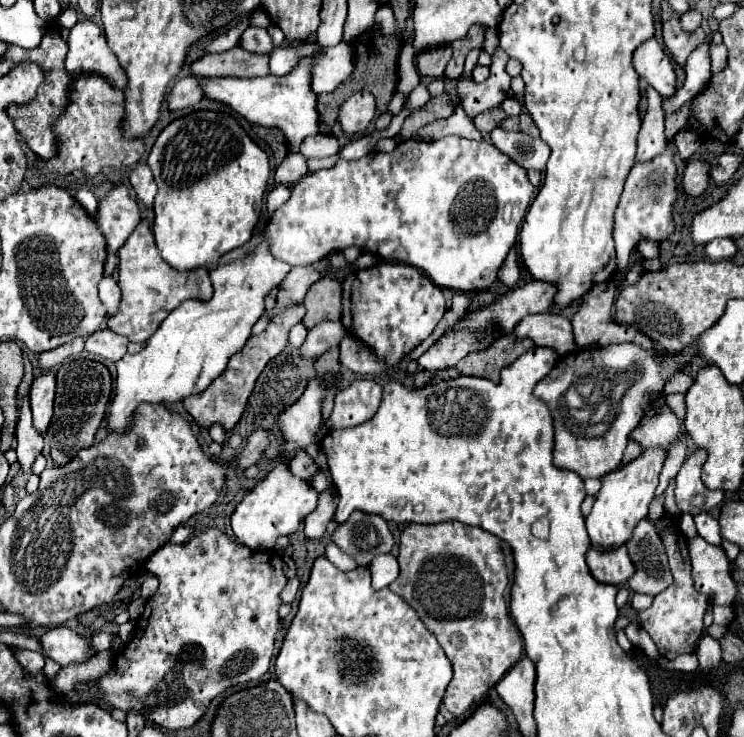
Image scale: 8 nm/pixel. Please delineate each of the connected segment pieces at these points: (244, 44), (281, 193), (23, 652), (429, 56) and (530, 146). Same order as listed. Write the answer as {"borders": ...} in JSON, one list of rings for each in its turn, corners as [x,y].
{"borders":[[[[248,27],[240,37],[240,47],[250,53],[270,53],[272,39],[264,27]]],[[[278,185],[276,189],[272,189],[272,191],[268,193],[268,197],[266,197],[266,213],[268,213],[268,217],[272,217],[272,213],[274,213],[280,205],[284,205],[284,203],[288,201],[288,197],[290,197],[290,187]]],[[[12,647],[12,653],[14,653],[16,661],[30,673],[36,673],[44,667],[44,657],[40,653],[34,653],[28,649],[18,649],[18,647]]],[[[436,47],[436,49],[428,49],[428,51],[420,53],[418,55],[418,71],[420,71],[420,75],[434,77],[434,79],[444,77],[444,69],[446,69],[450,57],[452,57],[450,47]]],[[[496,127],[490,133],[490,139],[502,153],[506,153],[516,165],[524,167],[526,171],[528,169],[542,171],[548,161],[548,153],[550,153],[548,145],[544,141],[534,141],[524,133],[510,133],[504,131],[502,127]]]]}

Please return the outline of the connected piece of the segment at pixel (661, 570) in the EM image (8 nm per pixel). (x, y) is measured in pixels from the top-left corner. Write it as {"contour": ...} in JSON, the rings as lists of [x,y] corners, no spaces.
{"contour":[[[642,519],[634,527],[632,539],[626,541],[626,549],[636,567],[636,573],[628,579],[632,591],[654,597],[672,583],[664,545],[648,519]]]}

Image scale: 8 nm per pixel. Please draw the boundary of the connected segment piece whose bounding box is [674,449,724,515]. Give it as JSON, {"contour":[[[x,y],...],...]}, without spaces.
{"contour":[[[696,449],[684,461],[680,473],[676,475],[674,499],[682,513],[690,513],[690,515],[706,513],[724,499],[722,491],[710,491],[702,485],[700,471],[702,471],[704,461],[706,461],[706,451]]]}

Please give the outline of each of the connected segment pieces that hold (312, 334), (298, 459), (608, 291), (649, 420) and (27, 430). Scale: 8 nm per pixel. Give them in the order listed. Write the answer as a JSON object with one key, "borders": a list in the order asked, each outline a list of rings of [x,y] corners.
{"borders":[[[[324,321],[316,327],[312,327],[306,335],[306,341],[300,347],[300,355],[314,359],[320,357],[324,351],[328,351],[330,347],[336,347],[344,337],[346,337],[346,329],[342,323],[332,323],[332,321]]],[[[300,451],[300,453],[290,461],[290,469],[292,469],[292,473],[294,473],[298,479],[312,479],[312,477],[320,471],[318,463],[316,463],[306,451]]],[[[604,281],[604,283],[598,283],[594,285],[588,293],[584,293],[582,301],[580,301],[580,307],[578,307],[578,313],[572,318],[574,347],[576,349],[586,349],[586,347],[592,347],[592,345],[608,345],[612,339],[616,341],[634,341],[638,345],[642,345],[644,349],[652,349],[656,351],[654,343],[638,333],[636,329],[630,329],[630,327],[622,327],[622,325],[614,325],[612,321],[612,303],[614,303],[614,295],[616,295],[616,285],[614,281]]],[[[660,397],[642,419],[640,427],[634,429],[634,435],[630,439],[638,441],[642,449],[648,449],[650,445],[662,445],[670,447],[670,443],[680,435],[680,423],[676,415],[666,405],[664,397]]],[[[28,395],[21,400],[18,427],[16,427],[16,443],[18,443],[16,445],[18,461],[22,463],[22,471],[28,473],[32,469],[36,455],[42,451],[42,445],[44,445],[42,435],[34,429]]]]}

